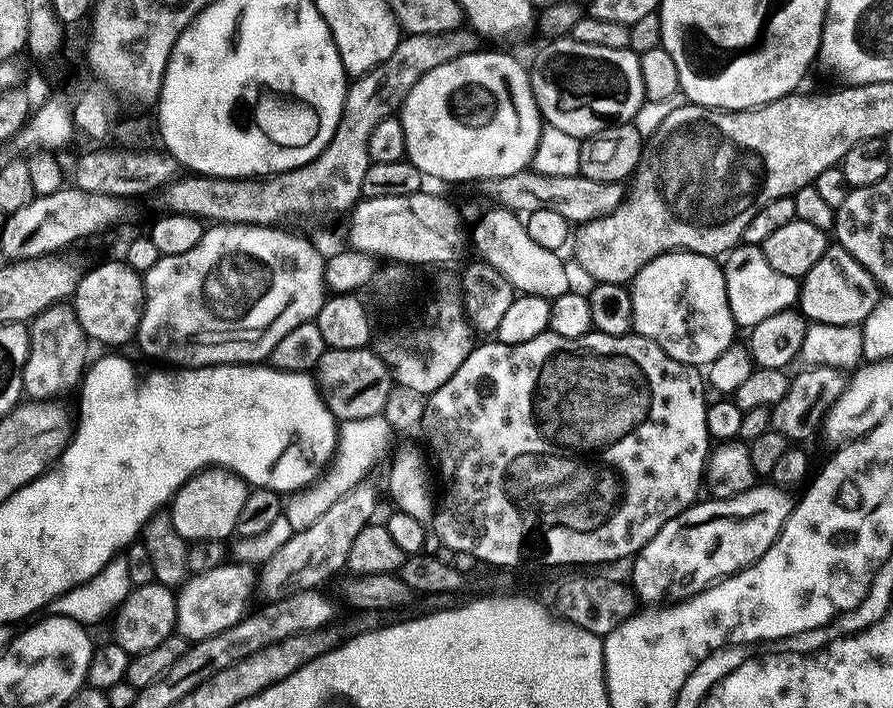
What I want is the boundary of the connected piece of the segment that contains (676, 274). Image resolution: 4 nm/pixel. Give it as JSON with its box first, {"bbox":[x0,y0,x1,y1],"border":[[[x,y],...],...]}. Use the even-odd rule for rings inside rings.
{"bbox":[630,250,738,366],"border":[[[683,250],[663,252],[658,258],[646,262],[646,266],[642,266],[642,270],[638,270],[638,274],[632,277],[630,291],[634,306],[632,326],[635,335],[653,340],[662,346],[662,350],[666,350],[666,354],[670,354],[670,358],[683,364],[707,366],[733,344],[735,336],[732,335],[738,332],[738,325],[730,314],[726,278],[719,259]]]}

